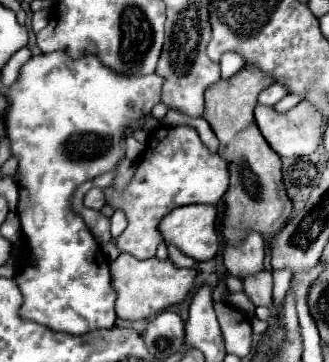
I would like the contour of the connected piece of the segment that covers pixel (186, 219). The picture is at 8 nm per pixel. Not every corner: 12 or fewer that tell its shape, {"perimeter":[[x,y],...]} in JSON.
{"perimeter":[[214,205],[170,211],[158,229],[196,261],[218,249]]}

